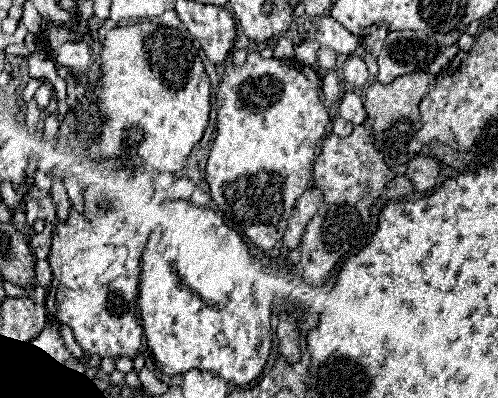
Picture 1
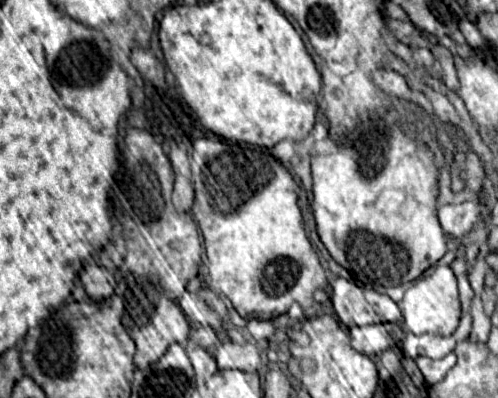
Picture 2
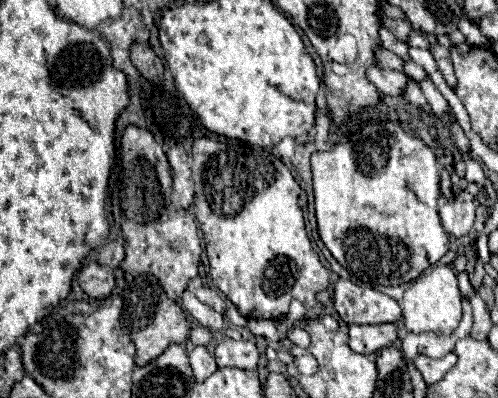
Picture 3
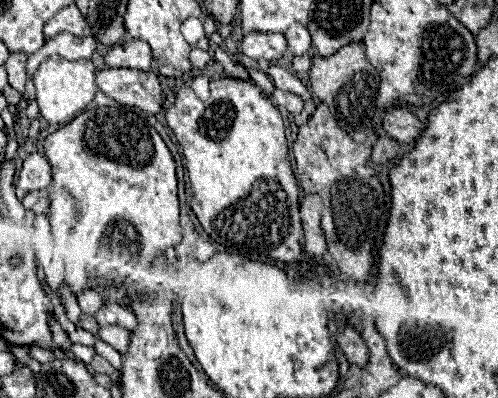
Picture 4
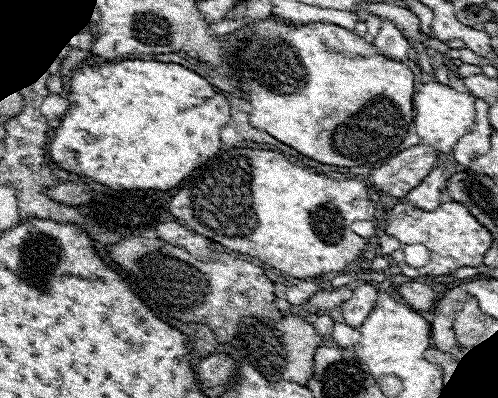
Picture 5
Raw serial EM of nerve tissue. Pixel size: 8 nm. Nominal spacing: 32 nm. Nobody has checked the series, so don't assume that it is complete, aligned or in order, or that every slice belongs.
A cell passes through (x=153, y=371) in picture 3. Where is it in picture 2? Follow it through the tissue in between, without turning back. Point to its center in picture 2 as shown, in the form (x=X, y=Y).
(x=169, y=383)

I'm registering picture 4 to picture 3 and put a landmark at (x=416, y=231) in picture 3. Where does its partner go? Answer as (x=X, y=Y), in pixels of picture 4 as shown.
(x=78, y=159)

